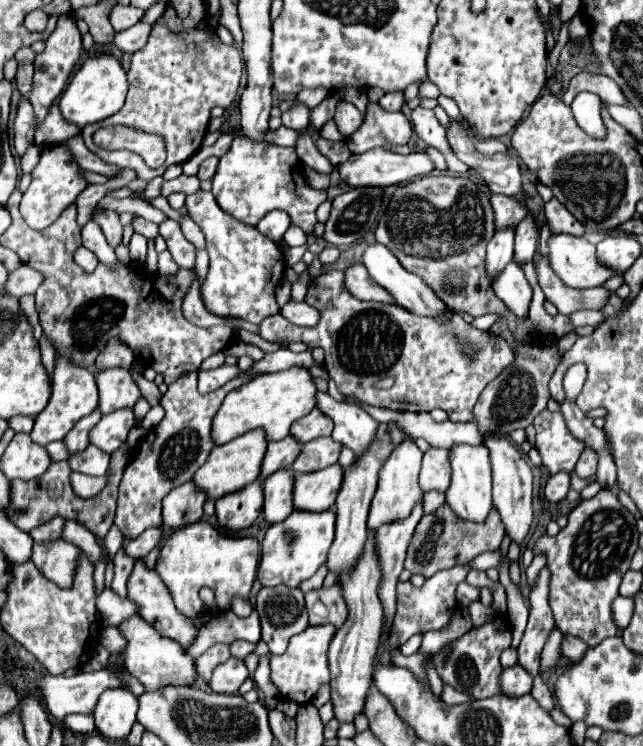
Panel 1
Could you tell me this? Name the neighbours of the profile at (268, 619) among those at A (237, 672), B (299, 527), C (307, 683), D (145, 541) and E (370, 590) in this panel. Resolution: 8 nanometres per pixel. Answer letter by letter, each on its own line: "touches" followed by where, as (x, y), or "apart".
A: apart
B: touches (280, 585)
C: touches (289, 640)
D: apart
E: apart

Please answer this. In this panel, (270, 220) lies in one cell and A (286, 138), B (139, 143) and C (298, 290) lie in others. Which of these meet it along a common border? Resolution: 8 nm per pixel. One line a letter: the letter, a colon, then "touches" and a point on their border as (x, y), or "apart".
A: apart
B: apart
C: apart

